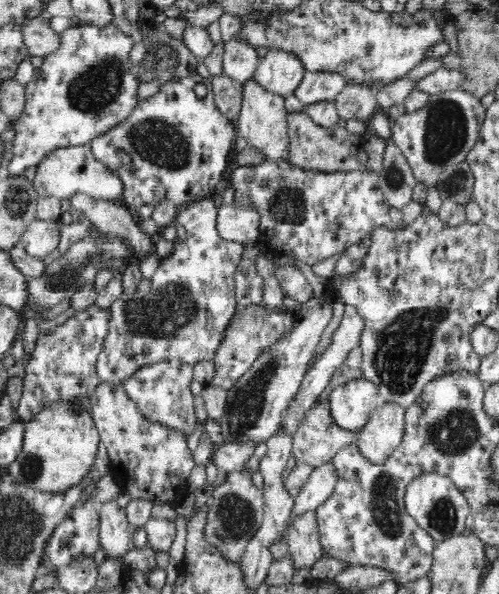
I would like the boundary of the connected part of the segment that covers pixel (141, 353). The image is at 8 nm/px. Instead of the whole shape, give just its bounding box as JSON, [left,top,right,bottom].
[97,198,245,385]

